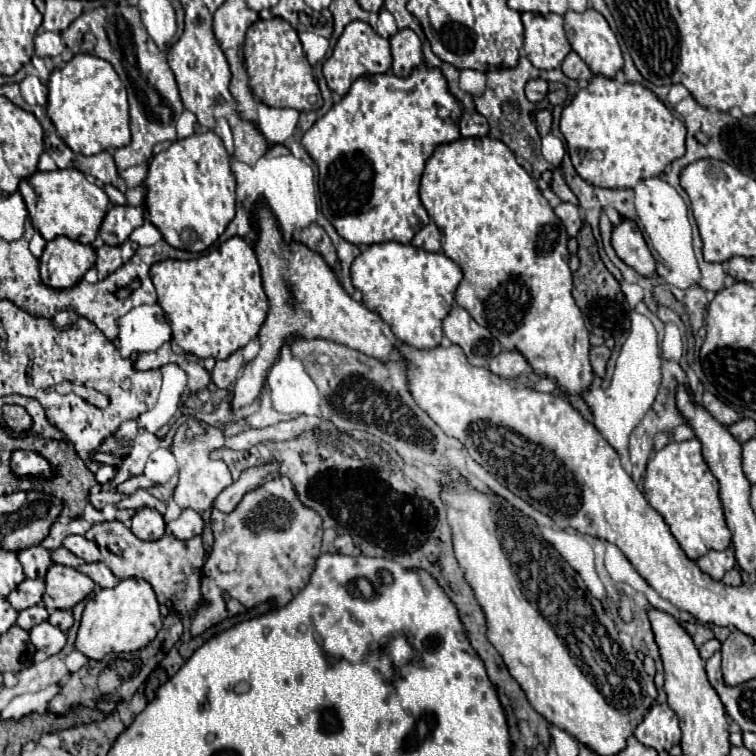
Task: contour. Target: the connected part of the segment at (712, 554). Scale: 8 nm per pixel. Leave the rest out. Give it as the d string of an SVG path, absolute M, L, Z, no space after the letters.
M728 547L724 551L708 551L704 557L700 557L698 561L698 567L708 573L712 579L720 581L724 577L726 571L730 571L734 565L736 565L736 559L734 559L734 549Z

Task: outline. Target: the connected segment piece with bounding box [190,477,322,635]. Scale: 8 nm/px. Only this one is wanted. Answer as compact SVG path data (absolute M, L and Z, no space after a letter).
M286 477L266 481L260 489L248 491L232 513L212 511L214 545L202 569L202 595L206 605L192 619L190 633L202 635L228 617L222 593L238 599L246 609L276 601L276 609L290 603L310 579L320 555L322 519L304 507Z

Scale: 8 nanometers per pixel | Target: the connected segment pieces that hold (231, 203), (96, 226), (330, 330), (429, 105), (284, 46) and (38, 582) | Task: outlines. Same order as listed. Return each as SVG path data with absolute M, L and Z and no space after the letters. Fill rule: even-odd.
M214 131L196 133L186 139L174 141L168 149L154 155L148 165L148 175L144 179L146 185L146 215L152 225L156 225L166 243L176 249L184 249L190 253L202 253L212 247L218 237L224 233L226 225L236 215L236 177L230 169L230 155L222 143L222 139Z
M58 169L52 173L36 171L34 175L20 181L18 191L24 197L34 229L46 241L52 241L58 235L66 235L84 245L92 245L98 237L104 213L110 205L110 199L104 189L100 189L96 183L90 183L86 175L78 169Z
M260 207L254 213L254 221L258 227L258 237L254 241L254 249L262 267L262 281L264 291L270 301L268 319L260 329L260 353L246 363L242 375L234 383L234 399L232 407L240 409L244 405L250 405L258 399L264 377L268 369L272 367L284 339L288 335L300 335L300 337L322 337L336 343L342 343L350 349L358 349L360 353L374 357L378 361L388 361L388 355L398 351L398 339L392 333L392 329L380 319L378 313L370 311L364 303L354 301L338 283L332 269L322 261L320 255L304 247L302 243L290 243L286 247L280 229L276 225L274 213L266 207Z
M418 67L406 79L396 75L370 75L352 83L350 91L326 115L322 115L302 137L302 145L318 165L320 205L328 221L336 227L340 237L352 245L378 245L396 241L408 245L412 237L428 225L430 217L420 201L420 179L426 159L438 145L460 139L458 121L462 109L448 91L440 69ZM442 111L448 115L442 117Z
M258 19L246 33L244 65L254 97L270 107L292 107L296 111L319 109L323 105L320 89L312 77L312 67L302 53L298 31L284 19Z
M24 579L6 599L14 609L22 611L32 605L40 605L44 597L44 581L42 579Z

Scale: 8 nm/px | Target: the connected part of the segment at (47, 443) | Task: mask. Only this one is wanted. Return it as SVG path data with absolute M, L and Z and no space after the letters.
M44 439L44 457L56 469L56 475L44 481L44 493L62 499L62 517L78 517L88 503L90 487L96 483L94 473L64 441Z

